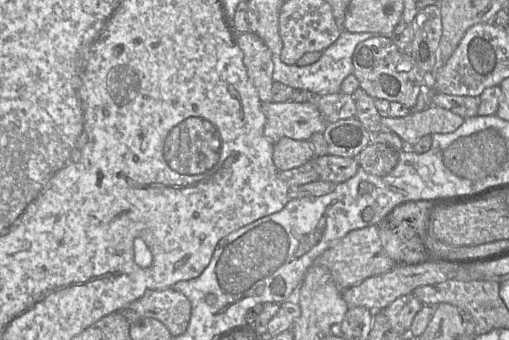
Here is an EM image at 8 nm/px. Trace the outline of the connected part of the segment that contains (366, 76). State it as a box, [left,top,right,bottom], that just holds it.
[353,35,423,109]

